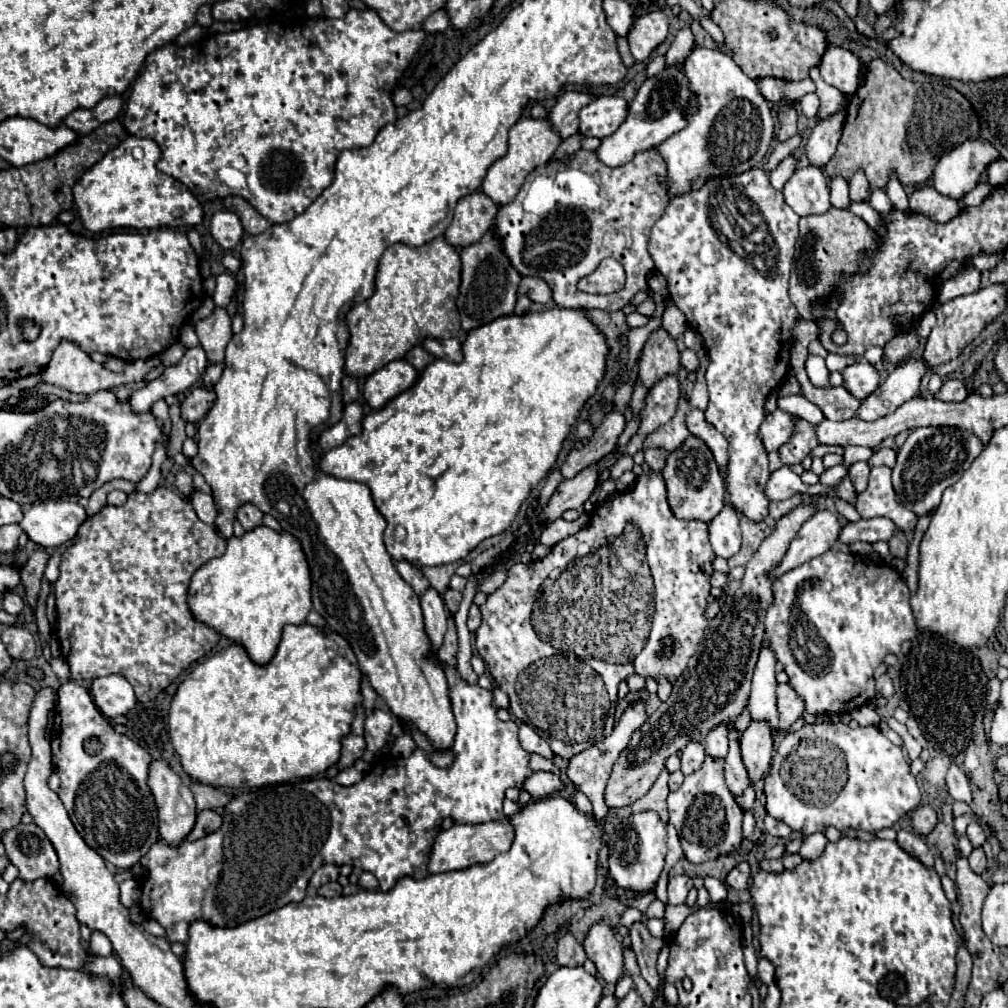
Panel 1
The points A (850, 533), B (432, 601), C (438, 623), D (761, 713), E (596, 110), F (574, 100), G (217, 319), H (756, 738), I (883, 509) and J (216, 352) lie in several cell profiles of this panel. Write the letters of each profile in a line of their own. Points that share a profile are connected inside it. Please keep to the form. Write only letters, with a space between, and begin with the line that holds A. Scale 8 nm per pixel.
A
B C
D
E
F
G J
H
I

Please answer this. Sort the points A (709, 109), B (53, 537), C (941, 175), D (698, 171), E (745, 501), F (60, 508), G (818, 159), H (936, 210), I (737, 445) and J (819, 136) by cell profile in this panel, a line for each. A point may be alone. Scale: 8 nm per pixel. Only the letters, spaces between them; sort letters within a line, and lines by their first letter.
A D
B F
C
E I
G J
H

